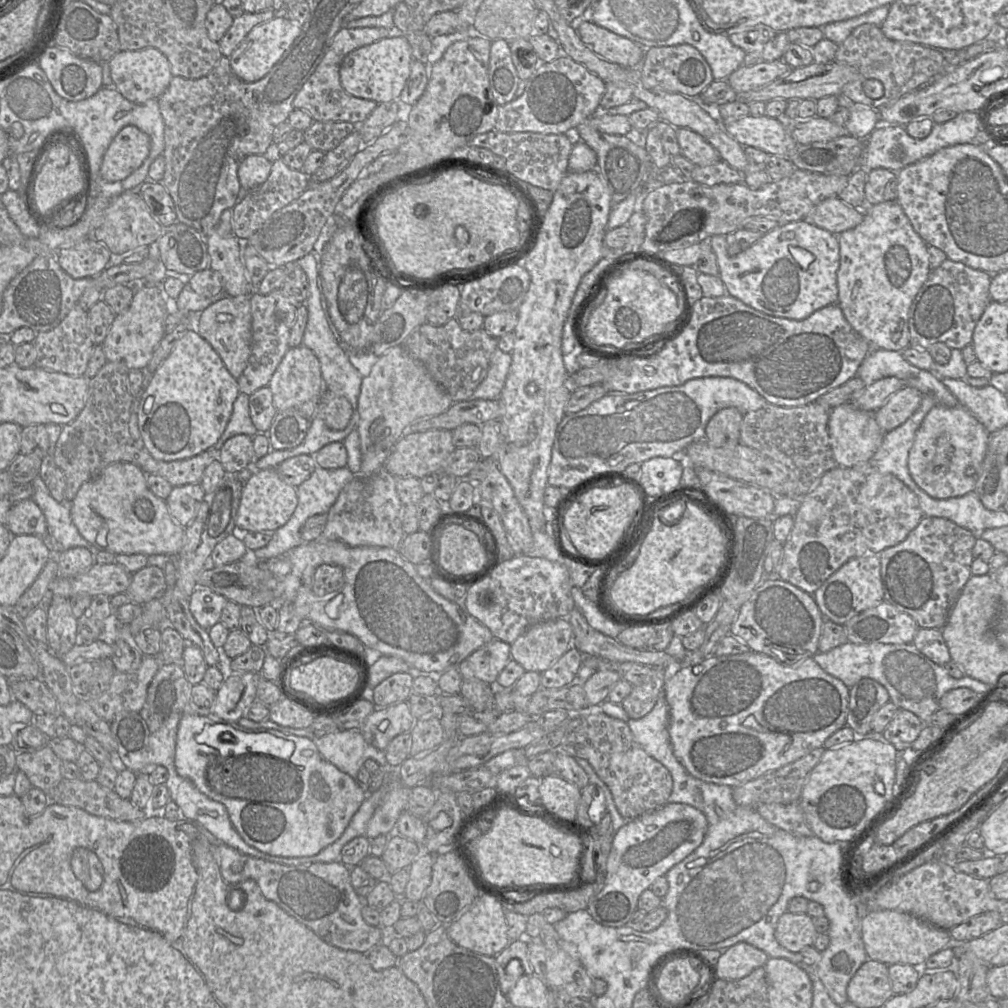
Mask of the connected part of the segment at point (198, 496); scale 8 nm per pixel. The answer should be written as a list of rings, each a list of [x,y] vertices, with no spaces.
[[[192,483],[173,487],[165,501],[172,518],[182,527],[187,527],[197,515],[204,495],[200,484]]]

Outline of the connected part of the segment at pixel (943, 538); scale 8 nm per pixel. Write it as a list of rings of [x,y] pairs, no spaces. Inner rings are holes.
[[[924,516],[900,543],[879,553],[883,599],[897,610],[910,615],[919,628],[942,629],[964,585],[972,575],[973,547],[977,537],[968,529],[946,518]]]

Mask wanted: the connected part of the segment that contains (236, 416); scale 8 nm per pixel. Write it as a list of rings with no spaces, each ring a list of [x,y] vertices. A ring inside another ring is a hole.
[[[240,392],[234,402],[228,425],[212,450],[218,454],[225,442],[235,435],[245,434],[254,437],[257,433],[260,432],[256,429],[250,417],[249,396]]]

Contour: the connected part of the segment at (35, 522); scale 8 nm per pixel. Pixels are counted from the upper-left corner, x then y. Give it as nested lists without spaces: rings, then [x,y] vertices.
[[[32,499],[20,501],[8,513],[7,528],[12,535],[46,537],[48,525],[40,507]]]

